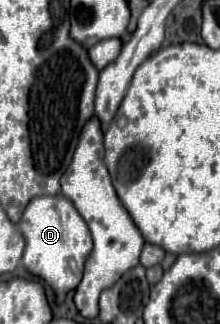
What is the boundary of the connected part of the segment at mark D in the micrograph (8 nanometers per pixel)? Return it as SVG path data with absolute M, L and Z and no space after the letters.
M46 195L36 197L28 203L28 207L22 213L22 219L18 223L24 239L24 265L32 275L42 277L54 291L58 301L64 299L64 295L70 289L76 289L76 285L82 279L84 271L84 259L92 251L92 237L88 231L88 225L84 223L82 215L76 211L74 203L66 199L64 195Z

